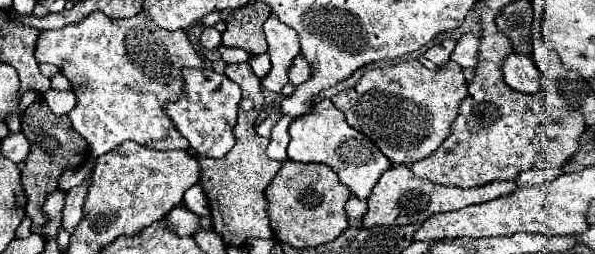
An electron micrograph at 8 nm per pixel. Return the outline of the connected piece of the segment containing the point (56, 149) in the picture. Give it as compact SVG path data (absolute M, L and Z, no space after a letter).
M40 97L36 99L22 115L22 133L26 135L30 143L30 155L24 161L22 167L22 187L26 191L26 215L32 217L32 231L40 233L40 227L44 225L44 213L42 203L48 195L48 191L54 191L58 187L58 177L68 167L78 167L88 159L88 145L84 137L72 127L68 115L54 115L46 101Z

